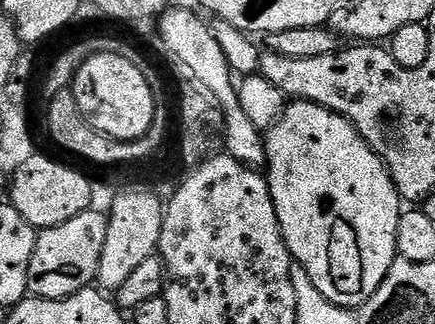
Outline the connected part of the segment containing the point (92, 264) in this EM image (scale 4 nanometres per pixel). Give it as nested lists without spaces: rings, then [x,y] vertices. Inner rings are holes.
[[[88,211],[57,227],[38,230],[33,259],[29,259],[27,291],[30,296],[63,301],[95,281],[107,230],[107,217],[95,212]]]

